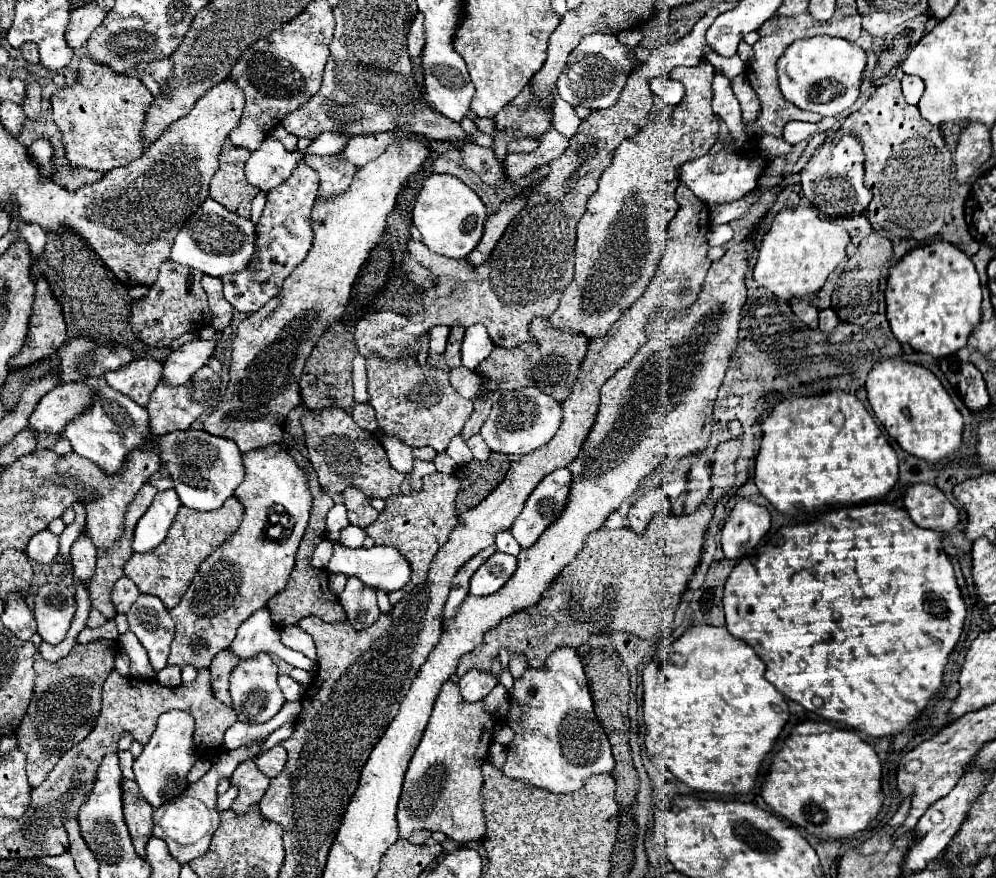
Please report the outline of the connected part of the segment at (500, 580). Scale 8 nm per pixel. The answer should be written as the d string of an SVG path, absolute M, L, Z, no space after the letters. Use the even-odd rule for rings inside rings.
M493 553L471 577L471 595L491 595L499 591L515 573L517 559L507 553Z

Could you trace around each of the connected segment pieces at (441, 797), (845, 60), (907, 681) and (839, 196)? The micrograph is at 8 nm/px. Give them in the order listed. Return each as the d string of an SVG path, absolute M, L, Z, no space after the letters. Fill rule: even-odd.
M447 681L433 705L431 719L427 723L425 735L409 763L409 769L405 773L405 783L399 799L397 809L397 823L399 823L399 839L409 839L411 833L425 829L425 831L443 831L457 843L467 843L473 839L481 839L485 833L485 819L481 813L481 765L487 759L487 747L493 741L493 727L495 721L487 719L487 713L483 711L481 701L479 703L467 703L459 695L459 687L453 681Z
M827 35L801 39L791 43L777 63L779 89L783 97L789 103L795 103L799 109L813 111L823 117L833 117L849 109L859 97L859 85L865 65L867 55L855 43Z
M859 505L859 507L840 506L830 509L820 518L811 522L793 522L786 524L779 531L781 539L771 539L755 555L741 559L737 567L731 571L727 583L725 583L725 619L727 619L727 631L743 639L765 663L767 671L765 677L775 685L777 691L781 691L787 699L803 705L807 711L817 713L821 719L831 723L847 725L859 733L865 733L869 737L885 737L901 733L907 725L915 723L919 719L919 713L923 713L929 705L929 701L939 693L943 687L943 673L949 663L951 653L955 651L959 637L963 633L963 623L967 617L967 607L961 597L953 565L949 557L943 551L941 537L935 531L927 531L917 527L905 509L893 507L893 505ZM795 526L809 526L809 533L795 533Z
M841 137L831 139L831 143L823 143L815 149L813 157L801 171L801 187L803 195L825 215L829 217L841 217L841 219L853 219L867 211L867 205L871 203L873 195L863 185L863 151L861 143L853 137Z

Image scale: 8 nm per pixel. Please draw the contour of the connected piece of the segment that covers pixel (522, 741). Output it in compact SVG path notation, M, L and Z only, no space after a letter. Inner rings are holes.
M557 649L555 653L549 655L543 669L527 669L523 677L515 681L515 687L511 693L511 709L507 713L505 723L515 731L513 741L507 745L507 759L501 769L503 775L507 775L509 779L523 781L537 789L547 789L549 793L565 795L565 793L575 793L583 789L589 777L611 773L615 769L611 745L603 727L595 717L589 683L583 671L583 663L575 653L575 649ZM531 687L537 687L535 695L529 693Z

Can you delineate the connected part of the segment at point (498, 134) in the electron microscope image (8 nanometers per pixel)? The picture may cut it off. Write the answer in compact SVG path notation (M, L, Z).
M529 83L513 101L509 101L497 113L493 121L495 143L491 149L495 157L503 161L507 157L507 147L513 139L541 139L553 125L553 111L551 105L539 101Z

